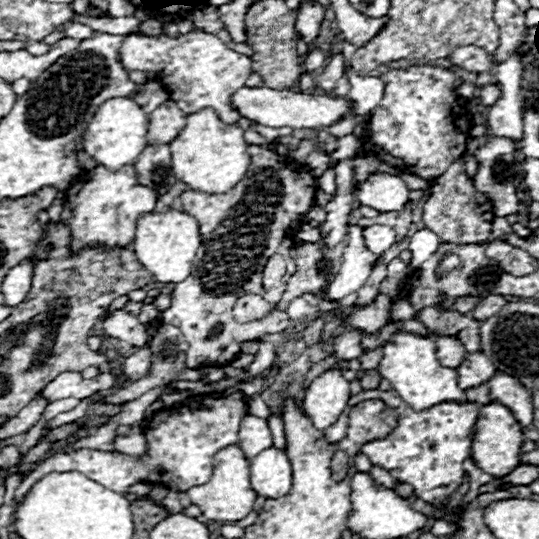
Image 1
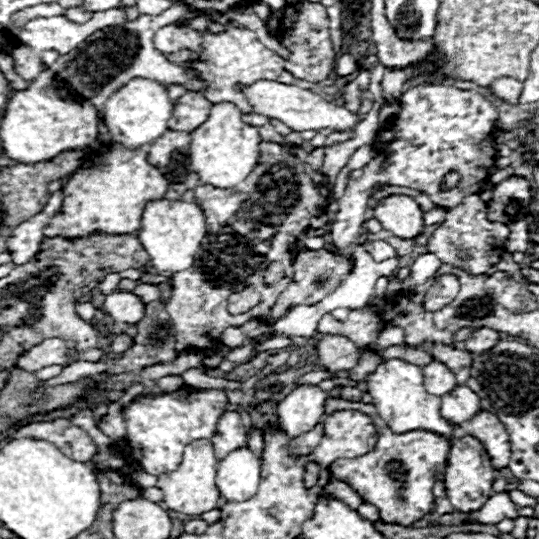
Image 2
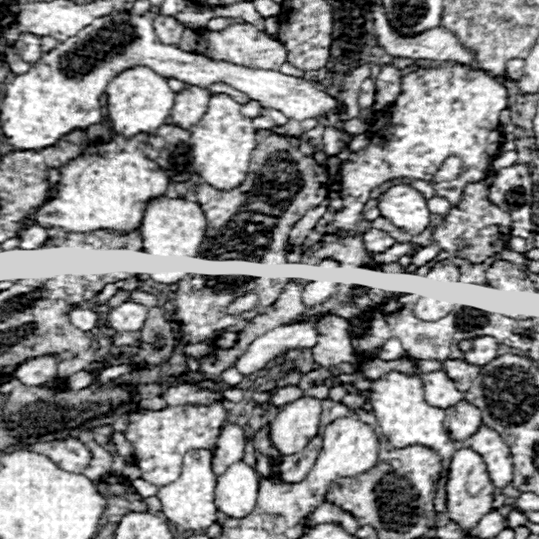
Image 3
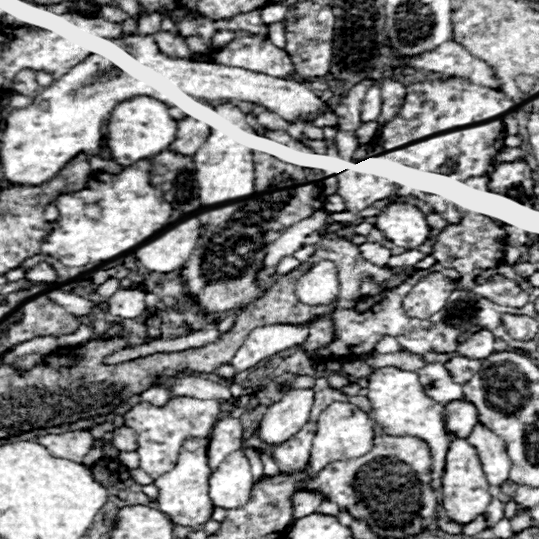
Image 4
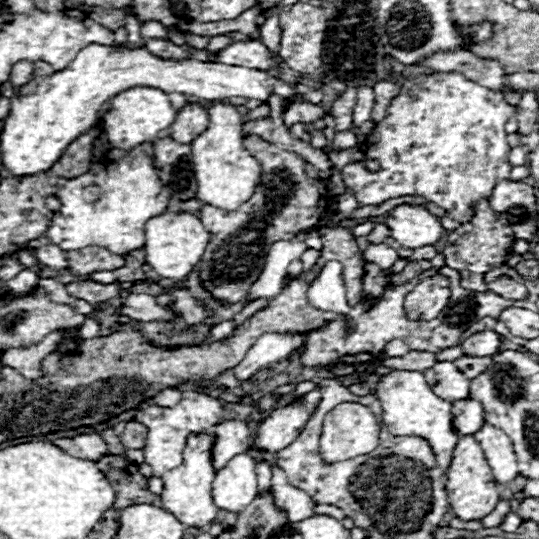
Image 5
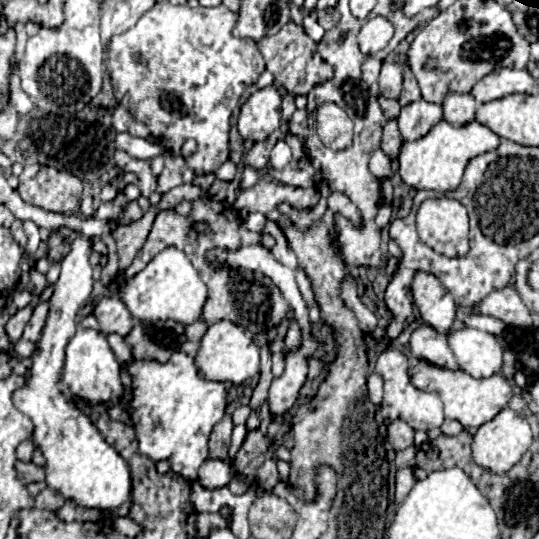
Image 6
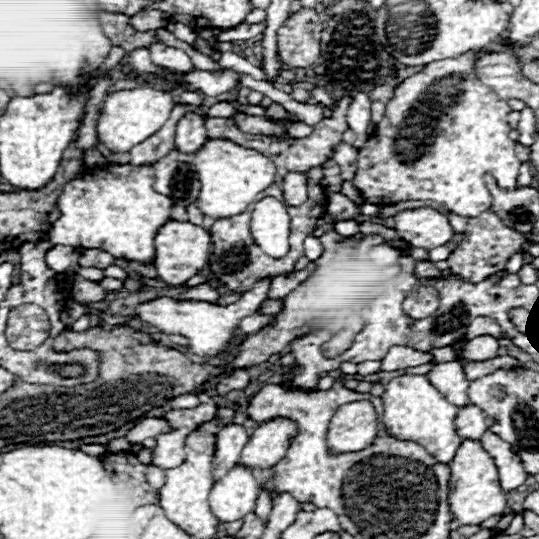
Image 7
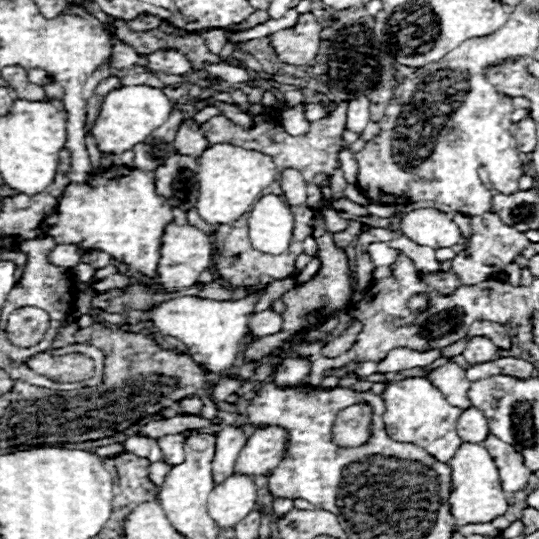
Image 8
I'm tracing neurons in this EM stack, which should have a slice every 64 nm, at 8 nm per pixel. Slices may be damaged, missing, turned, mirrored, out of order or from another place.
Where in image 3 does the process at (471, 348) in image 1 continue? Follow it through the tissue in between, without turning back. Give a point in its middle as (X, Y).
(463, 373)

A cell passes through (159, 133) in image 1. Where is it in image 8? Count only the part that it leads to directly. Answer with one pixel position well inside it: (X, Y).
(191, 142)

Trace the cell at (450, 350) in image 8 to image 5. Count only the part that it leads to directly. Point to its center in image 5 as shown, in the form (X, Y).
(416, 360)

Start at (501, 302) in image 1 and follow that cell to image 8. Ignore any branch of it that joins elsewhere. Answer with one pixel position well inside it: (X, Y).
(480, 349)

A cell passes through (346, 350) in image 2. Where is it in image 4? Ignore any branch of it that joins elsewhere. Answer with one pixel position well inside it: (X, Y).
(321, 331)

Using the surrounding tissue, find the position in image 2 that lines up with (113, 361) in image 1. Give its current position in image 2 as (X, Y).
(101, 336)

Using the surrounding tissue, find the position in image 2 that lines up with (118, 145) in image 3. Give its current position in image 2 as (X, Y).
(118, 157)

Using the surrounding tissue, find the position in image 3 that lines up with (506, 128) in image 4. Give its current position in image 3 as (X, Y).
(508, 131)

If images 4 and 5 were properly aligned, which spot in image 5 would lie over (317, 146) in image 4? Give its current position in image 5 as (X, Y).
(312, 146)

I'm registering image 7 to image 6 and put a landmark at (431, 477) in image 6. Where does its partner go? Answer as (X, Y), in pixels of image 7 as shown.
(102, 473)

